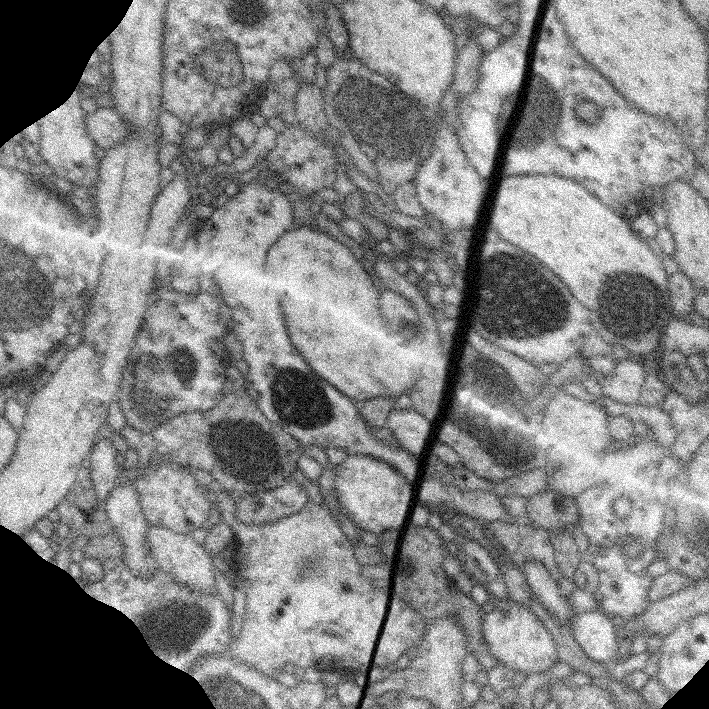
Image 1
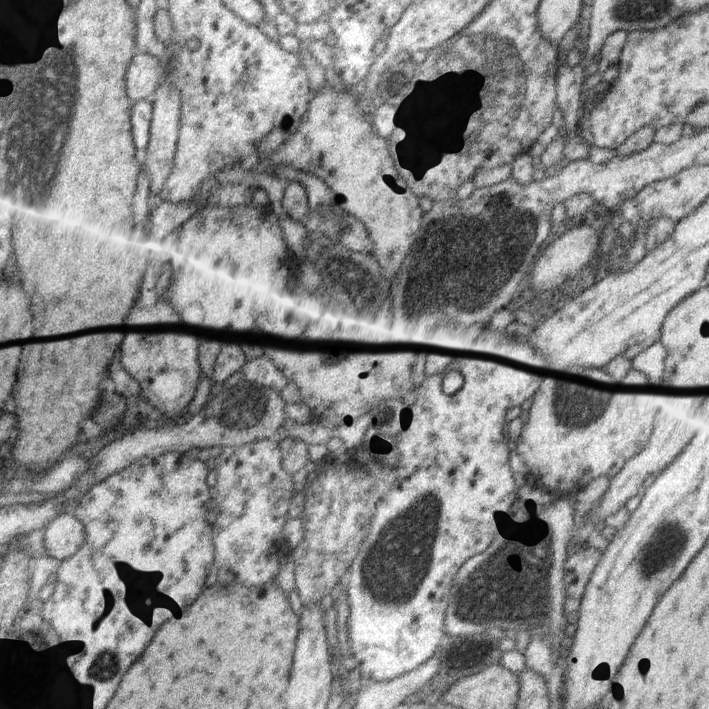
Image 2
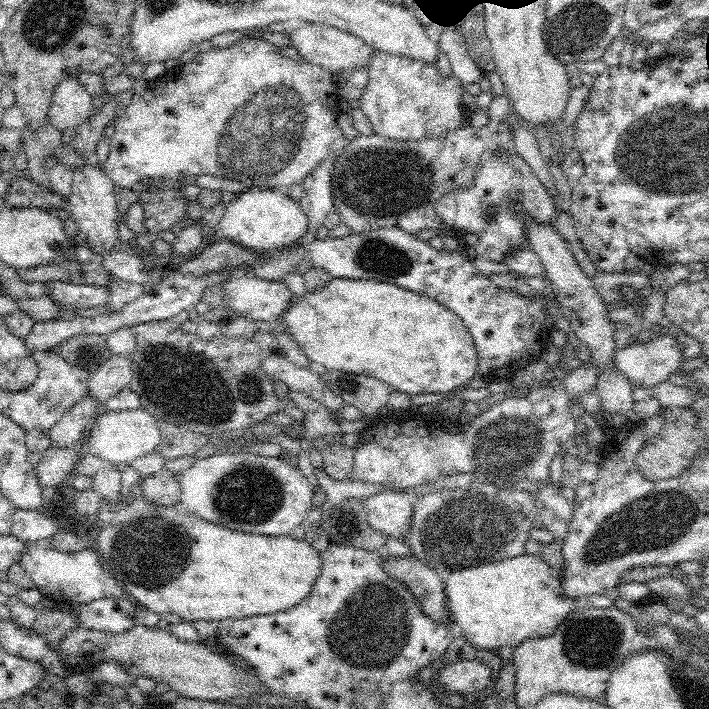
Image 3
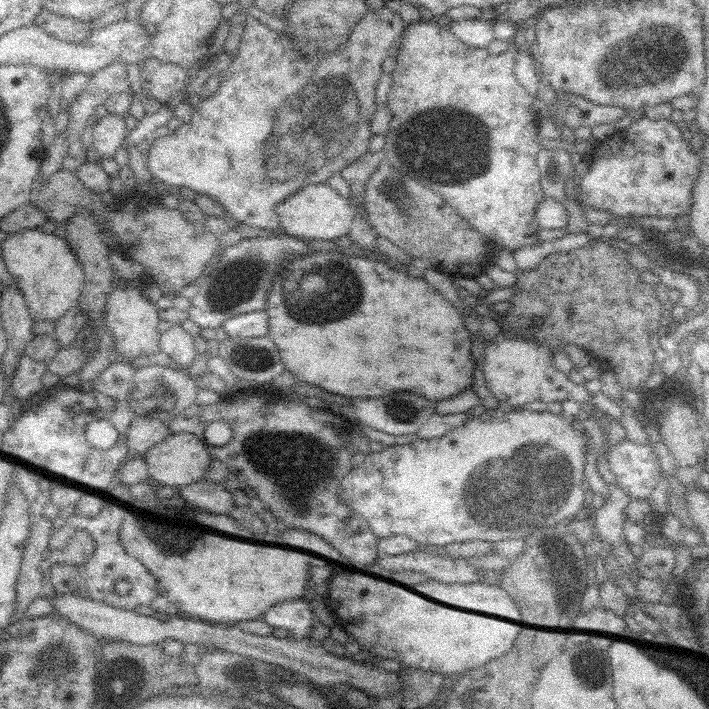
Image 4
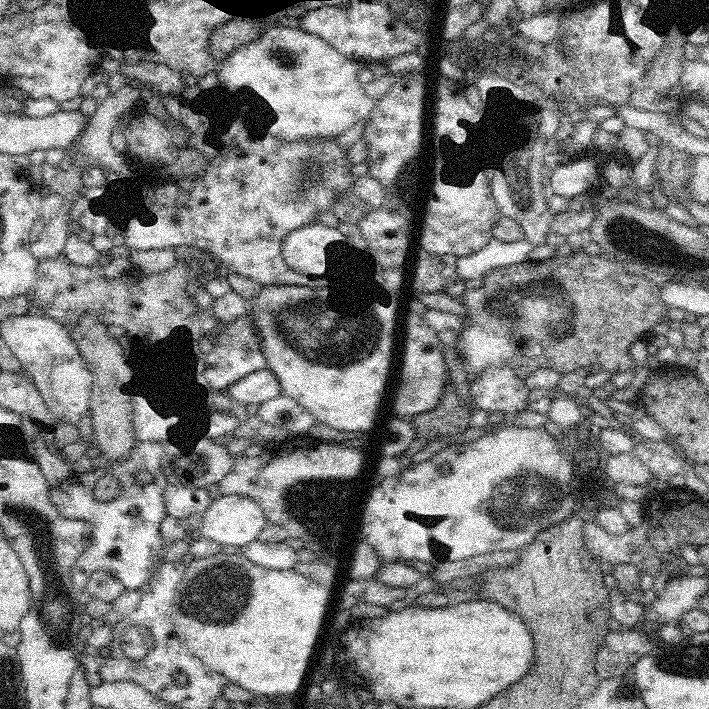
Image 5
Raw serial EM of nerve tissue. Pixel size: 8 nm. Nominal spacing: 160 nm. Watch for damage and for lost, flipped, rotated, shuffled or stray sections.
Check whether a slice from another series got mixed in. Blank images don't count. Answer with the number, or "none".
2

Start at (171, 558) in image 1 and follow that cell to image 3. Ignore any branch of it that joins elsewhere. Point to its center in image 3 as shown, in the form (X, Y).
(335, 50)

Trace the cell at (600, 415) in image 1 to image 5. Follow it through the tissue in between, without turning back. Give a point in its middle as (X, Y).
(233, 521)

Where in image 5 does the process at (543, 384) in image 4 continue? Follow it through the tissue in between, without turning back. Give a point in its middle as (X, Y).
(497, 390)

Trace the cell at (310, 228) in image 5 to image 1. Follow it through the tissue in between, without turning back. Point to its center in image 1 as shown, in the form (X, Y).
(376, 499)

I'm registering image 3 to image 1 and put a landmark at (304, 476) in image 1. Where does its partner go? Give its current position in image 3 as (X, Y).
(328, 199)

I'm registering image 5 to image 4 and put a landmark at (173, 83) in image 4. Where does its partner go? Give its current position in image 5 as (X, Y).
(160, 151)

